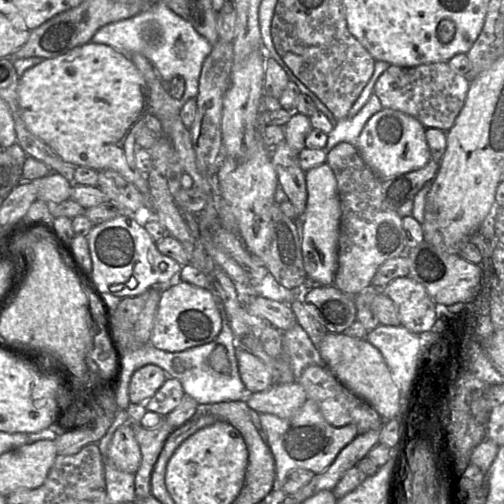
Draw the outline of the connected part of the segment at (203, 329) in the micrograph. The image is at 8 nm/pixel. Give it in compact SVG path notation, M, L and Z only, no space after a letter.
M176 278L162 292L153 322L150 344L166 352L181 352L213 341L221 326L222 318L213 292Z

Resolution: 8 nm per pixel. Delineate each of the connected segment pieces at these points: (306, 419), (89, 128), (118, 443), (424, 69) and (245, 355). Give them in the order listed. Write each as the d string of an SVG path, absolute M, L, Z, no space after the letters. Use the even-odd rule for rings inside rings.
M307 399L292 418L283 419L273 414L261 413L259 420L275 460L276 489L282 488L288 473L294 469L308 469L315 474L323 472L339 452L359 434L354 424L340 427L330 425L311 399Z
M88 42L78 46L69 52L55 58L44 59L41 63L27 69L19 78L18 83L18 104L22 120L26 128L37 138L51 147L63 160L75 166L85 166L97 171L111 169L132 182L142 194L149 193L147 175L141 173L135 164L135 151L137 149L136 133L142 125L142 120L149 114L149 86L141 72L131 59L125 57L112 47L105 44Z
M129 423L115 431L108 446L108 458L118 470L135 474L139 469L141 452Z
M447 62L422 64L415 67L390 65L377 79L374 93L383 108L398 110L416 118L426 129L449 131L461 111L470 82L455 73Z
M243 347L235 349L241 380L248 392L260 392L273 384L273 377L266 365Z

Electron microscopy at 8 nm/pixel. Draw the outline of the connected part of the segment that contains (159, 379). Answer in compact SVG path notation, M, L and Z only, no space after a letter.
M147 364L131 376L128 395L131 404L141 404L151 398L167 379L166 372L159 366Z

